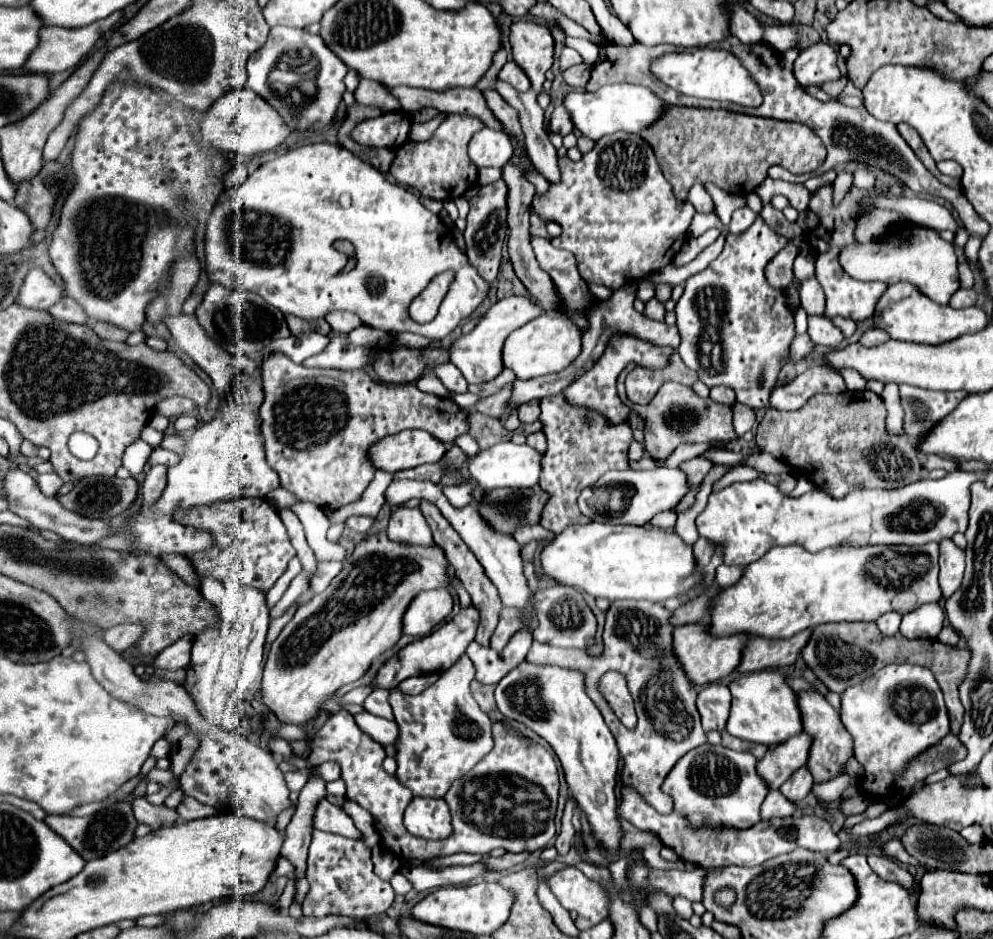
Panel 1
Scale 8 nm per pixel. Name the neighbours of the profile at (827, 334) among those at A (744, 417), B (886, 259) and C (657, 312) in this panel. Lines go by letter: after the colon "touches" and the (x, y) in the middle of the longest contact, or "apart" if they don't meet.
A: apart
B: apart
C: apart

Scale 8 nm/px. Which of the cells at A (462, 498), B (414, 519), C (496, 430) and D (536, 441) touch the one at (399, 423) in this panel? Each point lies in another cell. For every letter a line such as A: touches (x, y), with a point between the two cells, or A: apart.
A: apart
B: apart
C: touches (481, 413)
D: apart

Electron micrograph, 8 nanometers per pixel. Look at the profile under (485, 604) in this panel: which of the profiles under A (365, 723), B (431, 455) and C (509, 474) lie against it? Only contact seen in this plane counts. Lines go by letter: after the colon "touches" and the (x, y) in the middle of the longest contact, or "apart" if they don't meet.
A: apart
B: apart
C: apart

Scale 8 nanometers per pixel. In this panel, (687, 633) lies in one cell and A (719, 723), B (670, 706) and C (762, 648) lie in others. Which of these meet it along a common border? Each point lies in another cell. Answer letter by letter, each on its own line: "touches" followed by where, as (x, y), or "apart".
A: touches (715, 681)
B: touches (678, 659)
C: touches (740, 655)

